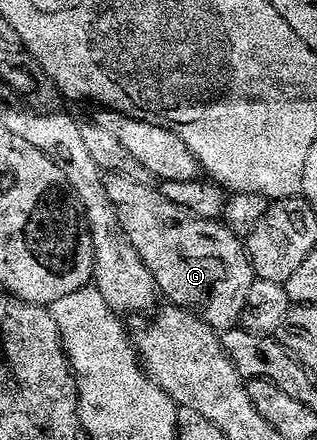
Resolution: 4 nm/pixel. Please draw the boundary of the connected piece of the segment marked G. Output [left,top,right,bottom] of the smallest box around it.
[107,175,256,333]

